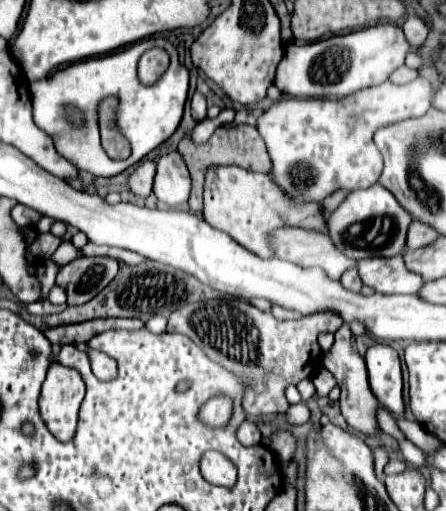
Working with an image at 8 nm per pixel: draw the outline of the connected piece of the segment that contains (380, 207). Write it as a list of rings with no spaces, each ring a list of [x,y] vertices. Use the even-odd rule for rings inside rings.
[[[372,185],[362,191],[352,191],[348,197],[334,209],[328,217],[328,235],[348,259],[366,259],[366,257],[392,257],[404,251],[406,231],[412,223],[408,211],[400,207],[396,197],[382,185]]]

